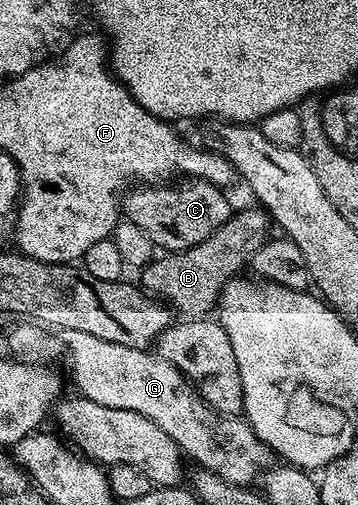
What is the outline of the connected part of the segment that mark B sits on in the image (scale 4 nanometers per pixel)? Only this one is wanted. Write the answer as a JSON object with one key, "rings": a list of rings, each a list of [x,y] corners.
{"rings":[[[260,207],[234,212],[233,216],[227,219],[227,223],[223,223],[219,231],[203,239],[203,243],[184,249],[182,253],[169,253],[150,261],[140,270],[140,288],[146,294],[168,303],[186,318],[204,318],[212,314],[209,313],[212,309],[214,312],[218,308],[225,284],[234,280],[240,274],[237,272],[248,266],[255,251],[259,251],[259,247],[263,247],[263,243],[270,240],[269,229],[271,230],[271,218]]]}

